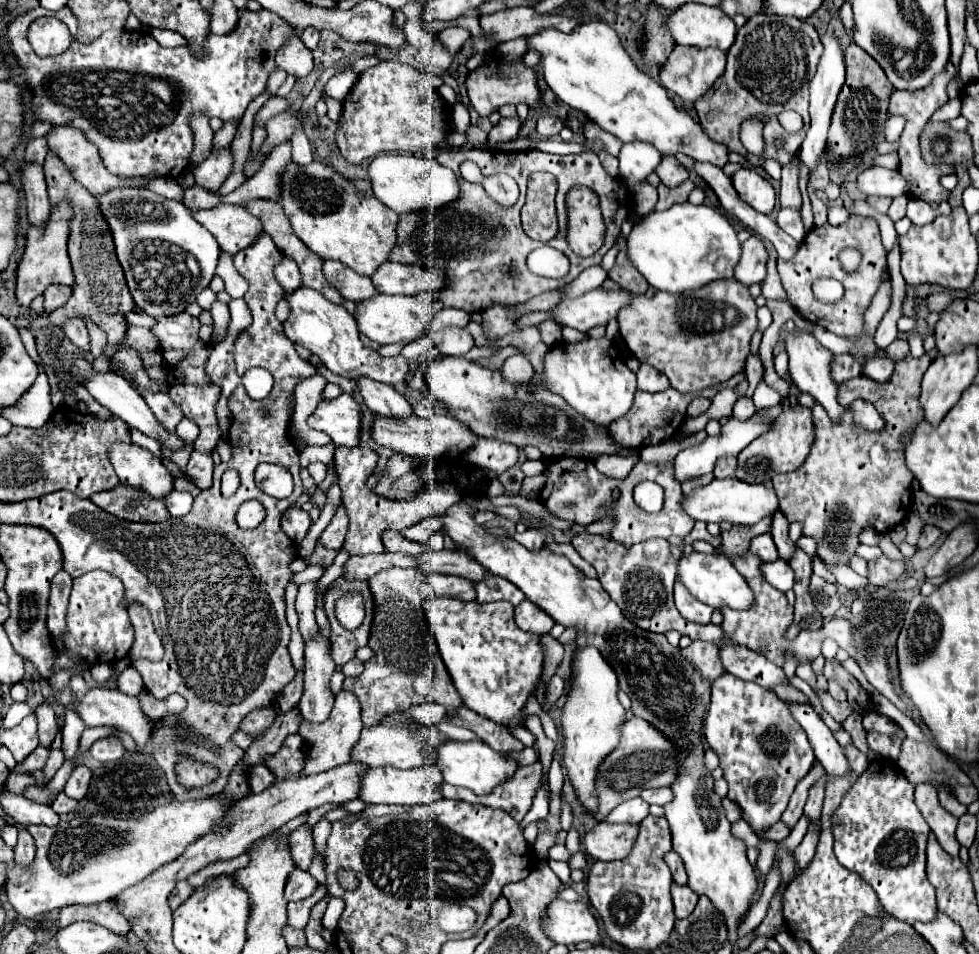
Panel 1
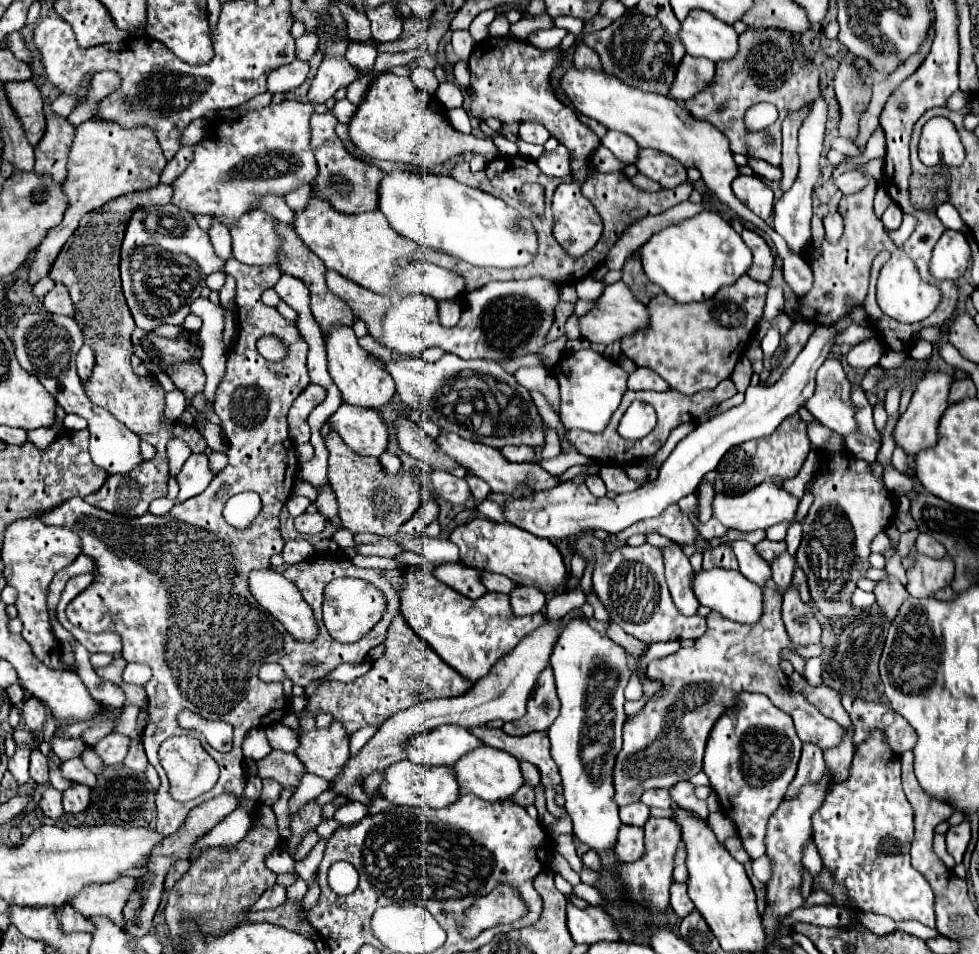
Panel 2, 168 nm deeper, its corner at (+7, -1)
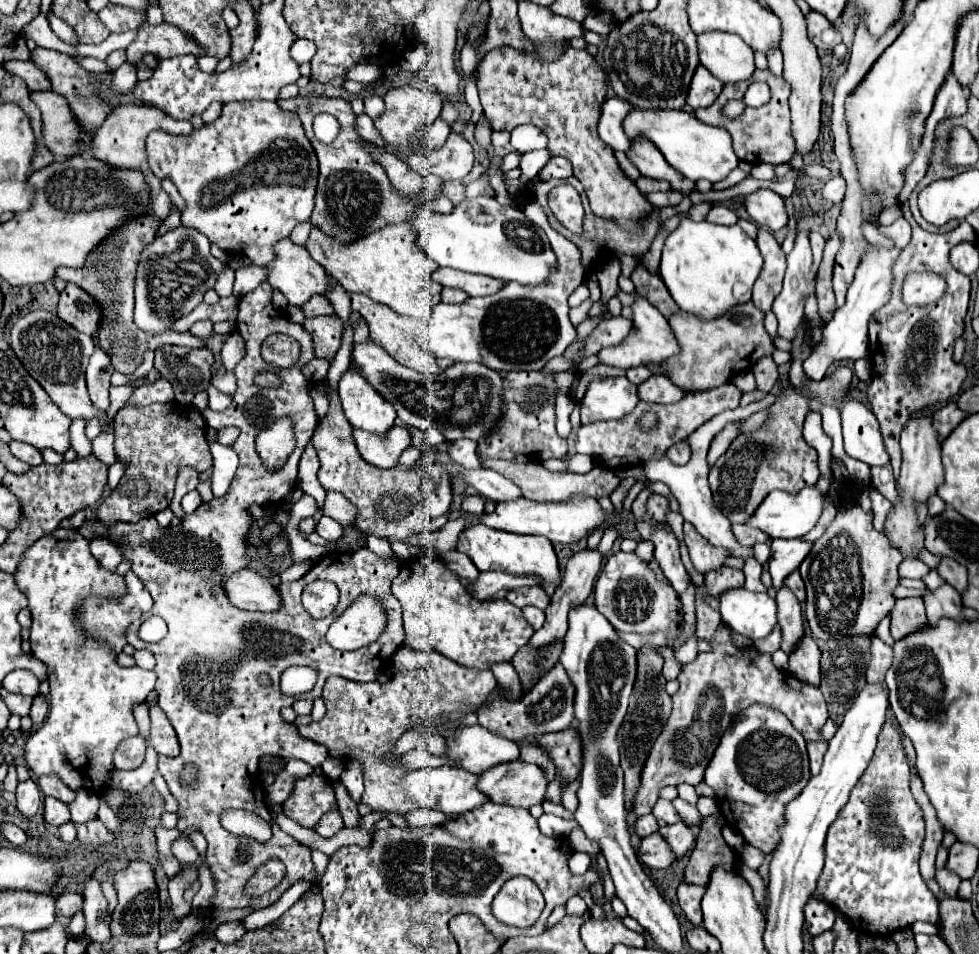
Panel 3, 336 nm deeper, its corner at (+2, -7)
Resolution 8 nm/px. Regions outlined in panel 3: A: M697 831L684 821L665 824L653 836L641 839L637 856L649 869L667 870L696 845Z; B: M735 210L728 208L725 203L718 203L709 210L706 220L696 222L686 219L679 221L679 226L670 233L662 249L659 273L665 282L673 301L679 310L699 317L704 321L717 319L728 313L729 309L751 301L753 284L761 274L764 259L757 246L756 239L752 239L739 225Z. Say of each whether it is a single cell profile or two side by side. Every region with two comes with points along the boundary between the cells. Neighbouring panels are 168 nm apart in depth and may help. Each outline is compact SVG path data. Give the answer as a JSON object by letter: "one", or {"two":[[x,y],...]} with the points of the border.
{"A":{"two":[[658,831],[668,845],[678,859]]},"B":{"two":[[706,220],[728,225],[736,224]]}}

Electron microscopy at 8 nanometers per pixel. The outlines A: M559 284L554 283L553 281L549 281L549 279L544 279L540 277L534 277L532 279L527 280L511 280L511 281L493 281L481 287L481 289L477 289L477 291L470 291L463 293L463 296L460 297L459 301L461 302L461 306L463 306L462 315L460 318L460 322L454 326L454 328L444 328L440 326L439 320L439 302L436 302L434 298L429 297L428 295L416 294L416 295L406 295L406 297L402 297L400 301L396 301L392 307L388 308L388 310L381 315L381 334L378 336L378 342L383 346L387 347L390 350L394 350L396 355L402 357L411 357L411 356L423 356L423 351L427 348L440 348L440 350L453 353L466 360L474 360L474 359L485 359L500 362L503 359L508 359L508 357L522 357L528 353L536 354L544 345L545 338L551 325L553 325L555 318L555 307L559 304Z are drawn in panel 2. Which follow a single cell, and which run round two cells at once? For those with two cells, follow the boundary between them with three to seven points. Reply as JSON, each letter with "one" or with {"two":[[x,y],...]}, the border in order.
{"A":"one"}

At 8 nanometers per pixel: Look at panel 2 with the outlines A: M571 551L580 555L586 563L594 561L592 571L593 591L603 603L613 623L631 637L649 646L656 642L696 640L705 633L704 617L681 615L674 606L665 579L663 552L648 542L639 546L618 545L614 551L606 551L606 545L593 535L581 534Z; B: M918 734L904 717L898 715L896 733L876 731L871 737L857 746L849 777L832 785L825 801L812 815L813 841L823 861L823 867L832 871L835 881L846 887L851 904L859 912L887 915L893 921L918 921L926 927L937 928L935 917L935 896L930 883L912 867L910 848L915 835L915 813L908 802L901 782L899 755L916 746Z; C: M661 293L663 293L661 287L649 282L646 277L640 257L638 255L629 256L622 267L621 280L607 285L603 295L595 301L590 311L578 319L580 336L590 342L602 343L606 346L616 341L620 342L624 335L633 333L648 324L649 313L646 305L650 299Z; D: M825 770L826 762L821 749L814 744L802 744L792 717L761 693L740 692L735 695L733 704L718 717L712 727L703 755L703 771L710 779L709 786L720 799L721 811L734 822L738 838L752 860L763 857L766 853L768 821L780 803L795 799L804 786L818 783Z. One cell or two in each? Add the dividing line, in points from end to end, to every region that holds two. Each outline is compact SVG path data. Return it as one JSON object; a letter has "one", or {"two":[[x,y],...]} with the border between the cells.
{"A":"one","B":{"two":[[882,733],[885,743],[898,756]]},"C":{"two":[[620,280],[631,293],[645,305]]},"D":{"two":[[803,744],[795,775],[784,792],[784,799]]}}

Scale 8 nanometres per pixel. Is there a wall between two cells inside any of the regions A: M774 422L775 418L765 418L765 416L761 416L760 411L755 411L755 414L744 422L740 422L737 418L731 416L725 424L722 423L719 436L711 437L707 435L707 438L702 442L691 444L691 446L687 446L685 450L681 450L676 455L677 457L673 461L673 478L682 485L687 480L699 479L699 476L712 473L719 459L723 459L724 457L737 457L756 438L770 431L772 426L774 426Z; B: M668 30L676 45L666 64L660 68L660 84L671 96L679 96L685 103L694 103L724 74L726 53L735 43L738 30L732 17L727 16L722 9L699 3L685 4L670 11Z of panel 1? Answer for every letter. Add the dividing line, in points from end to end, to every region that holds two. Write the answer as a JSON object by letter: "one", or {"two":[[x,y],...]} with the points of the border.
{"A":"one","B":{"two":[[676,45],[693,45],[700,48],[714,47],[726,52]]}}

